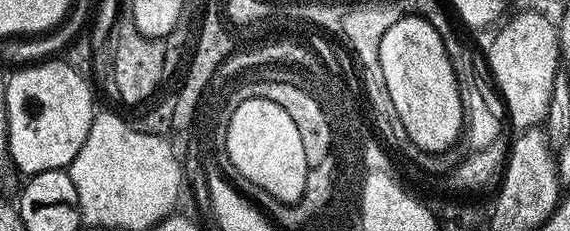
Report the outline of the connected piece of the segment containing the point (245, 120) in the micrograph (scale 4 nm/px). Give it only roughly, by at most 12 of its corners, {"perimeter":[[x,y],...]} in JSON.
{"perimeter":[[273,100],[231,111],[229,160],[269,196],[302,200],[297,124]]}

